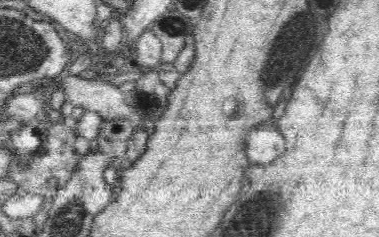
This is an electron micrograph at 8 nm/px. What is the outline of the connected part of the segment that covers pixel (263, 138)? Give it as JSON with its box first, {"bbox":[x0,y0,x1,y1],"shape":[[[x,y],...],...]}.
{"bbox":[245,122,285,165],"shape":[[[269,122],[248,134],[245,155],[251,165],[273,165],[285,152],[285,140]]]}

